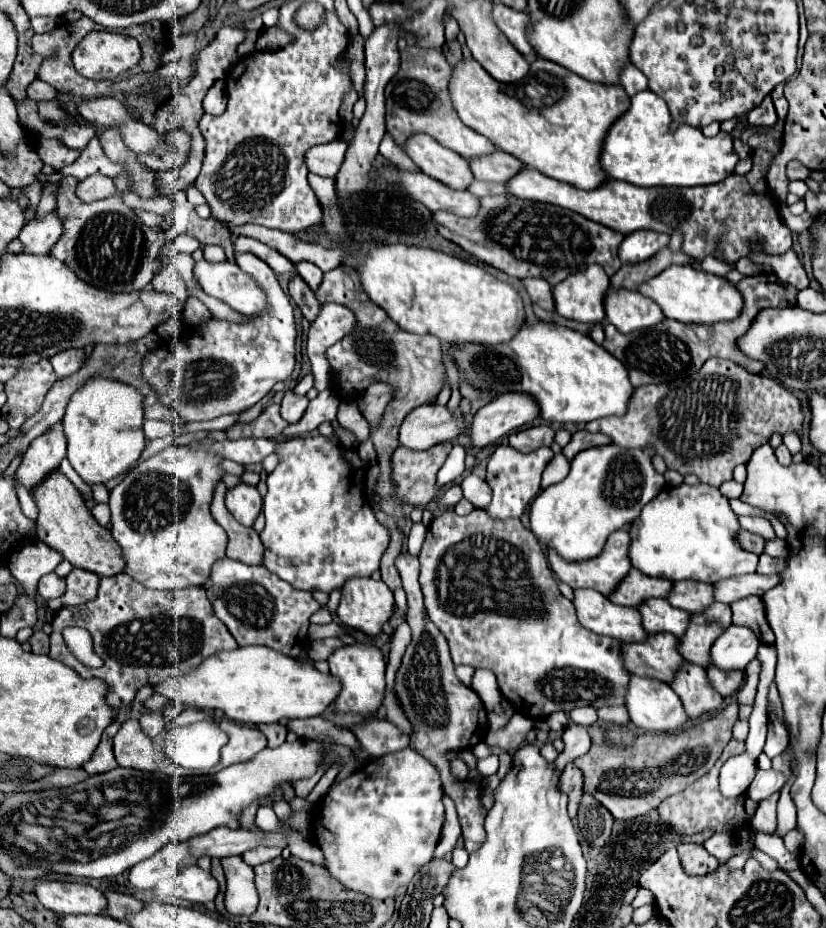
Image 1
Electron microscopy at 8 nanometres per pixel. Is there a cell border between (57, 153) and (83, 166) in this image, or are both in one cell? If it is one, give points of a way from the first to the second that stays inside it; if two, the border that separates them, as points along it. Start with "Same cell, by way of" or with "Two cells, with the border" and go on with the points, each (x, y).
Two cells, with the border (59, 172), (65, 166), (74, 163), (74, 161), (76, 161), (76, 159), (78, 159), (78, 157), (80, 156), (81, 152)

